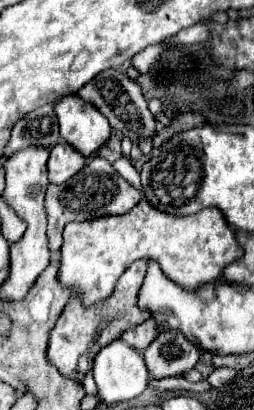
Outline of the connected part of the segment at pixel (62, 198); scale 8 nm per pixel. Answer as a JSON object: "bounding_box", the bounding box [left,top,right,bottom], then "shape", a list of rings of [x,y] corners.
{"bounding_box":[46,156,142,254],"shape":[[[94,156],[76,176],[72,176],[64,184],[50,184],[46,192],[46,216],[48,216],[48,240],[50,250],[56,254],[62,244],[62,230],[68,222],[74,220],[92,220],[102,216],[114,216],[114,214],[126,214],[140,202],[142,194],[140,190],[134,190],[116,170],[114,166]]]}

